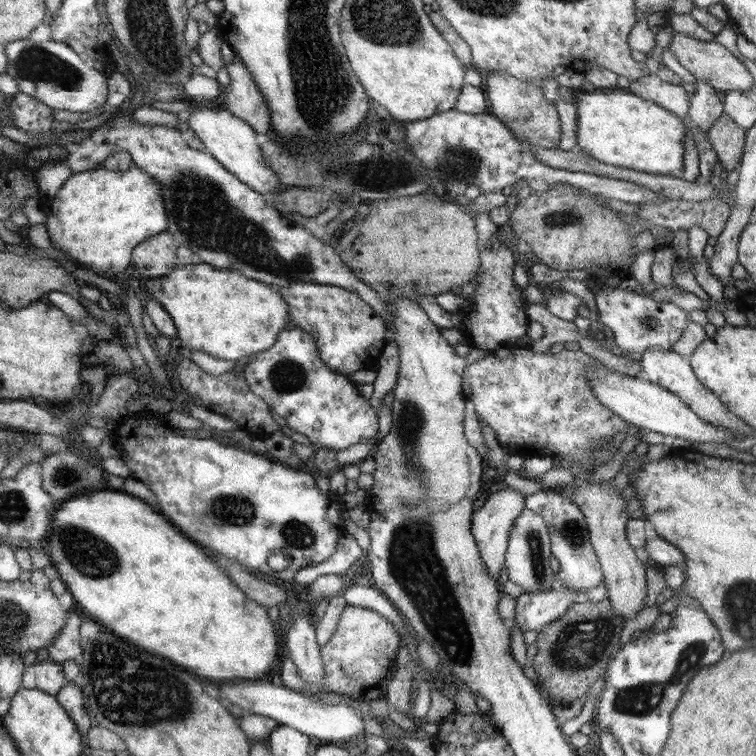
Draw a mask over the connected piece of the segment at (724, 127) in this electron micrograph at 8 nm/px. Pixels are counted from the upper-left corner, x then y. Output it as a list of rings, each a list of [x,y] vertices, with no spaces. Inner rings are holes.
[[[723,114],[707,131],[709,142],[716,152],[718,170],[731,173],[742,162],[743,152],[746,150],[747,129],[743,129]]]

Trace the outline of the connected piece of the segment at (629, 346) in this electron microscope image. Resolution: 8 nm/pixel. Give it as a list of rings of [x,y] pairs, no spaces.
[[[602,288],[598,290],[594,298],[596,308],[598,308],[598,320],[606,328],[613,330],[617,347],[631,357],[642,356],[648,349],[671,350],[686,330],[688,313],[677,304],[658,302],[650,296],[642,296],[642,294],[620,289]]]

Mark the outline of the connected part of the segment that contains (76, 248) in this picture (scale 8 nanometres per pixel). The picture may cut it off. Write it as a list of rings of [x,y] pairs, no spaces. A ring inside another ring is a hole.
[[[134,163],[126,170],[111,170],[104,166],[71,175],[57,190],[54,198],[41,198],[41,209],[46,217],[46,230],[52,246],[66,253],[80,267],[95,274],[118,274],[131,265],[136,247],[152,236],[166,232],[169,227],[166,199],[162,185],[155,177],[148,176]]]

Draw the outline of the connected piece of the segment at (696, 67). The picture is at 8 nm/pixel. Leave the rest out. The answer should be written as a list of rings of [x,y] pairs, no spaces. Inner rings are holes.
[[[676,31],[668,46],[678,62],[688,69],[688,72],[691,72],[698,82],[703,80],[721,93],[735,90],[748,91],[755,87],[755,79],[750,69],[728,51],[719,39],[712,42],[702,41],[688,36],[687,33]]]

